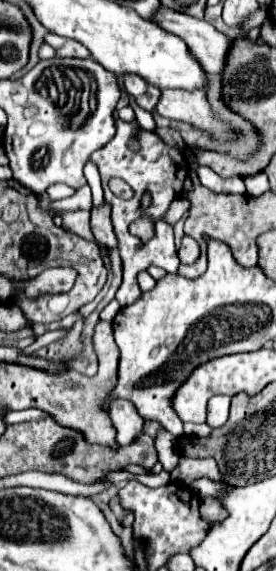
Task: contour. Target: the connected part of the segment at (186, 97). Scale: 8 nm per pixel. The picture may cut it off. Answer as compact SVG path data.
M160 90L156 112L164 118L190 122L194 128L210 130L218 142L228 142L234 138L226 124L214 118L202 90Z

